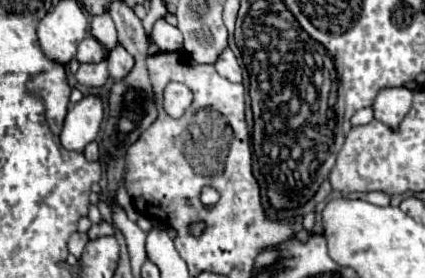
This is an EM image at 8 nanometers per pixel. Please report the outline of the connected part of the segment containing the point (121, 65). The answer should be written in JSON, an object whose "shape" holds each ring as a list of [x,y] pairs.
{"shape":[[[116,46],[114,50],[110,50],[110,54],[108,54],[108,70],[110,70],[110,76],[114,78],[114,80],[122,80],[130,70],[132,70],[132,66],[134,66],[134,58],[126,52],[126,48],[124,46]]]}

